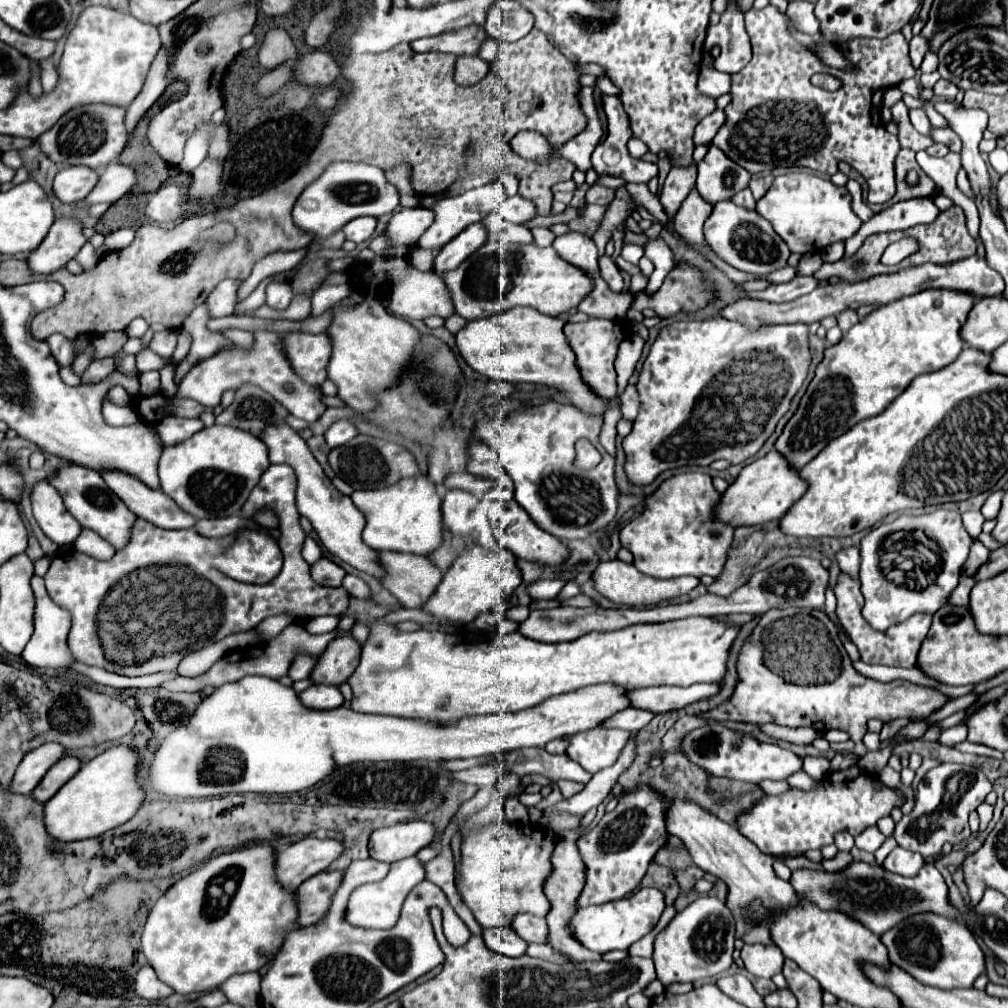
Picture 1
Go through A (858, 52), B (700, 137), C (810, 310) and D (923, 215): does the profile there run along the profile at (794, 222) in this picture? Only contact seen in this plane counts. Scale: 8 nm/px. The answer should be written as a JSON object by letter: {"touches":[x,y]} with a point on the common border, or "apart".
{"A":{"touches":[808,170]},"B":"apart","C":"apart","D":{"touches":[855,234]}}

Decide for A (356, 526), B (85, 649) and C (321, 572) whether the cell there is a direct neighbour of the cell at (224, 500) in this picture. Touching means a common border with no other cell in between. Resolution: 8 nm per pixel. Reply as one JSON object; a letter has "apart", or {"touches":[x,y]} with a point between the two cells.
{"A":{"touches":[251,433]},"B":{"touches":[253,488]},"C":"apart"}

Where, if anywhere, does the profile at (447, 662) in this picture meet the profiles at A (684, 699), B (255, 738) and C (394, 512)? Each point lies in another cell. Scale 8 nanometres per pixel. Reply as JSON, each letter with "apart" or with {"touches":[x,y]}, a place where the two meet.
{"A":{"touches":[671,685]},"B":{"touches":[486,713]},"C":"apart"}

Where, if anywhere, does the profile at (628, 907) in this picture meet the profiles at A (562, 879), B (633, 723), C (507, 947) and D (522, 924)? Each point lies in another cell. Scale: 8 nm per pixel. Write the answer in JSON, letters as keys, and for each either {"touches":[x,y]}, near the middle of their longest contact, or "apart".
{"A":{"touches":[577,938]},"B":"apart","C":"apart","D":"apart"}

